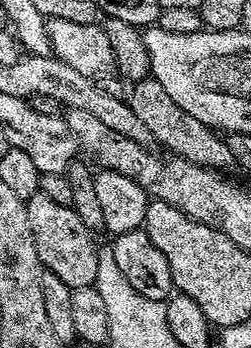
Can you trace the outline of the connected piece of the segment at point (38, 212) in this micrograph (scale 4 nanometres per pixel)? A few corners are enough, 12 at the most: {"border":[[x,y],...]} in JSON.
{"border":[[35,193],[29,228],[44,270],[94,286],[96,235],[71,206]]}

